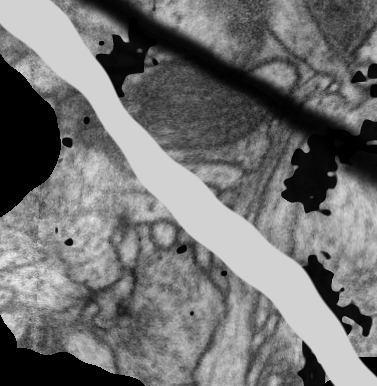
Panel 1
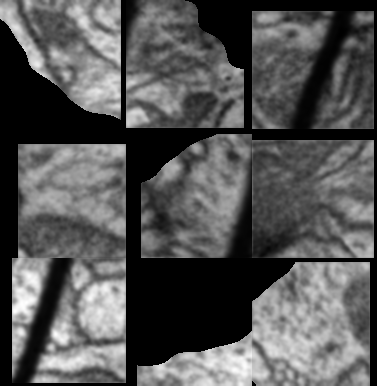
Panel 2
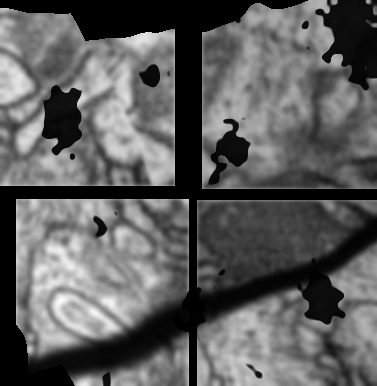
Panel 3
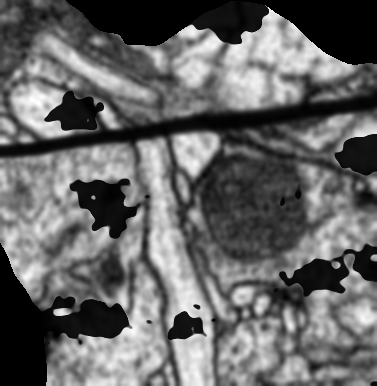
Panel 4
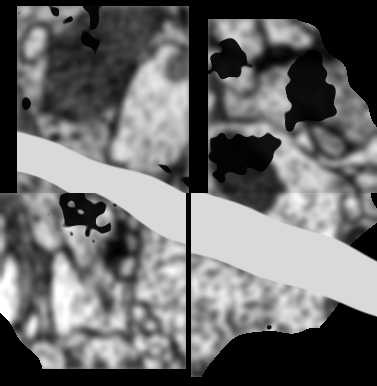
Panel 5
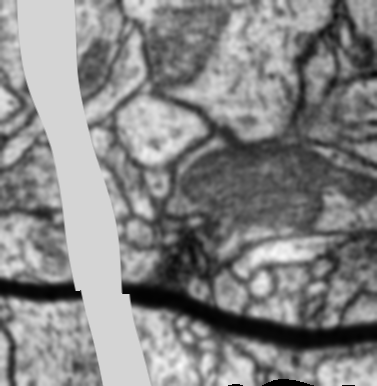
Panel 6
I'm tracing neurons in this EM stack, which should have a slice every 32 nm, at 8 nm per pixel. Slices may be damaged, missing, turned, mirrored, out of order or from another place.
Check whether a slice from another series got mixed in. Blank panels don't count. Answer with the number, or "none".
5

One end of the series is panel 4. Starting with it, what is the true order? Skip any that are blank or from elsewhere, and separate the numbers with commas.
4, 1, 3, 6, 2

